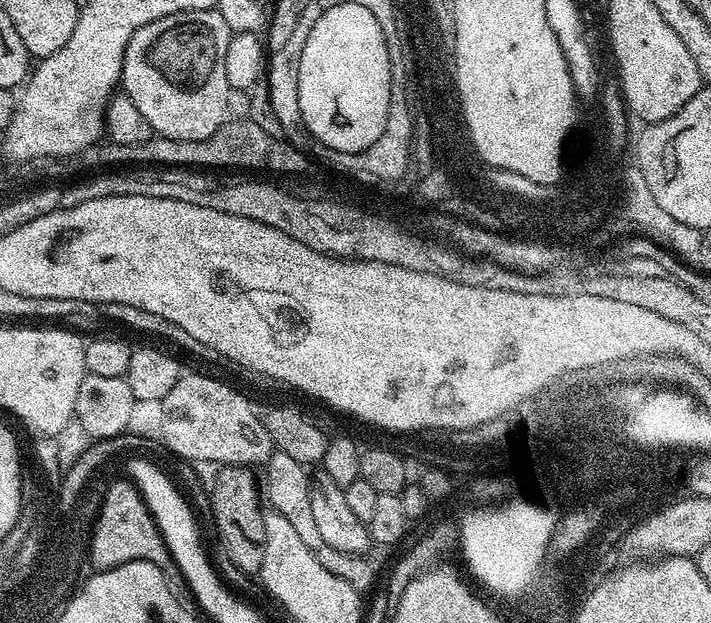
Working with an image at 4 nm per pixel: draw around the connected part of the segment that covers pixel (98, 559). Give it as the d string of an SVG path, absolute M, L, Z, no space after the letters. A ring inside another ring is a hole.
M125 478L117 484L107 485L100 504L99 516L91 532L91 544L92 564L96 572L108 572L112 568L122 566L127 560L132 560L132 556L144 556L144 560L156 560L156 564L160 564L160 568L164 568L164 572L168 572L168 576L175 580L181 576L180 567L172 557L164 535L156 525L156 519L152 517L152 511L148 509L140 489L131 479Z

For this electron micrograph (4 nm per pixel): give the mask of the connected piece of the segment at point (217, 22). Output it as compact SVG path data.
M216 8L194 10L193 12L175 12L169 16L152 20L132 35L124 55L124 69L120 75L122 92L123 95L132 99L132 104L138 110L138 114L142 114L142 118L152 127L153 133L157 137L169 140L208 140L226 123L227 116L224 115L228 112L228 100L230 104L230 89L226 78L226 52L233 35L234 33L228 28L225 18L222 18L222 14Z

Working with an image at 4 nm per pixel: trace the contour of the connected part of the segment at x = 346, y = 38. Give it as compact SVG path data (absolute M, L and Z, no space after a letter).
M338 5L326 10L314 24L298 61L298 102L304 126L325 148L361 152L384 132L392 93L392 68L387 58L386 42L374 15L363 6Z

